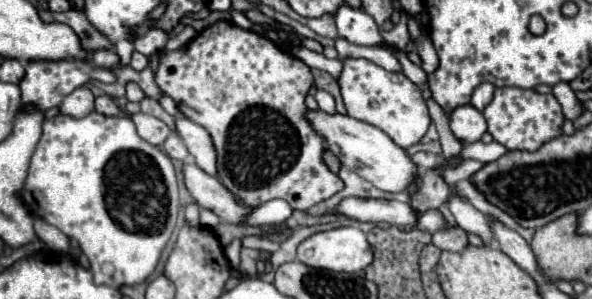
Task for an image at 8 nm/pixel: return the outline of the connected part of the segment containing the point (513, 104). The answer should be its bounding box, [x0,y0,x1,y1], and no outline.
[482,87,564,151]

